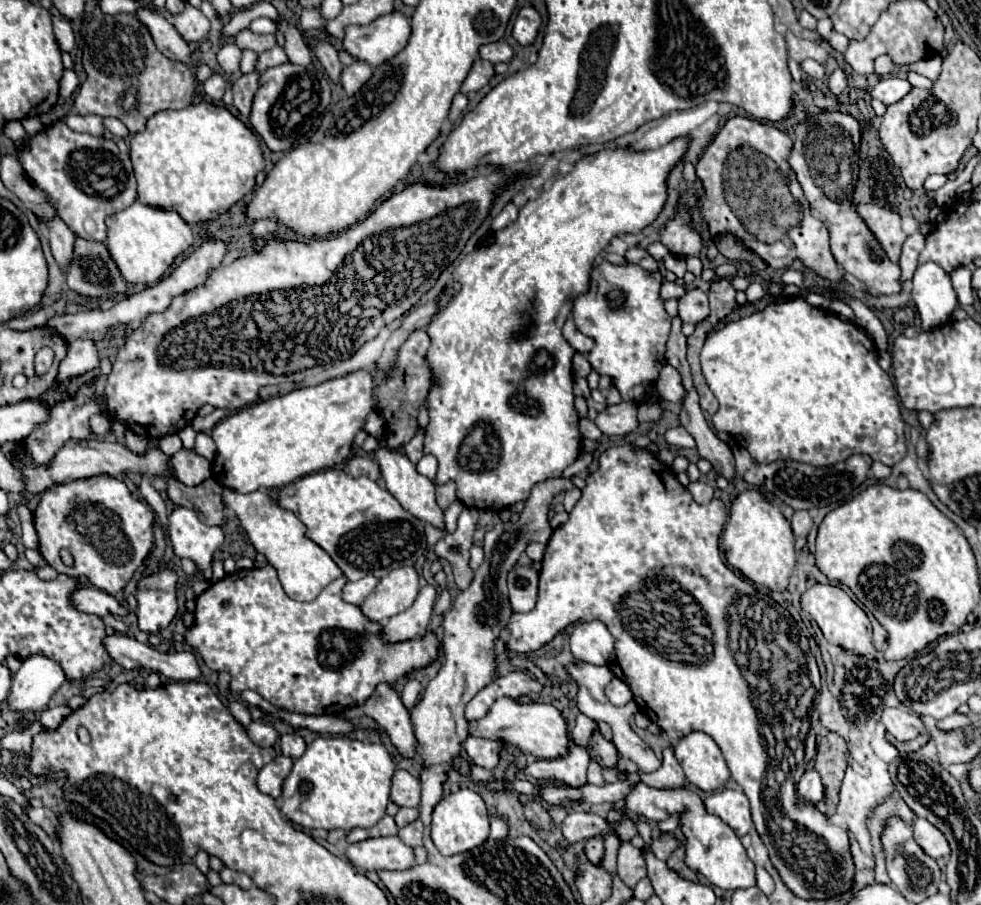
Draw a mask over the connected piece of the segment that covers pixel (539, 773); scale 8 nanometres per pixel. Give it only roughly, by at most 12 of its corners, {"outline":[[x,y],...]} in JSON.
{"outline":[[583,746],[565,758],[537,760],[523,772],[555,778],[577,788],[587,784],[589,760]]}

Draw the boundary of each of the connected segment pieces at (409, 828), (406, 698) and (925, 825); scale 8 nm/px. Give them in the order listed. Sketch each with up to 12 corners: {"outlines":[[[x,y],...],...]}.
{"outlines":[[[421,818],[399,830],[401,838],[411,848],[423,844]],[[407,676],[403,688],[403,704],[413,708],[423,690],[421,682],[415,676]],[[917,818],[913,836],[931,858],[947,858],[949,842],[931,822]]]}

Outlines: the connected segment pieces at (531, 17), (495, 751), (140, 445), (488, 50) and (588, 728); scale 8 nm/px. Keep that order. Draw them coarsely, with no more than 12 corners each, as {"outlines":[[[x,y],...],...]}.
{"outlines":[[[523,6],[513,24],[513,38],[521,46],[535,40],[541,16]],[[469,736],[465,752],[487,770],[497,766],[501,742]],[[131,430],[125,434],[125,446],[133,452],[143,452],[147,440],[135,436]],[[505,40],[481,46],[479,56],[491,64],[509,62],[513,50]],[[579,714],[573,726],[573,734],[587,744],[591,732],[597,728],[597,722]]]}

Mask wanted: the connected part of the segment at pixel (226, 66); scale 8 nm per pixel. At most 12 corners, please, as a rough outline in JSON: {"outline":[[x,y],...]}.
{"outline":[[227,42],[217,52],[217,62],[223,72],[237,72],[241,48]]}

